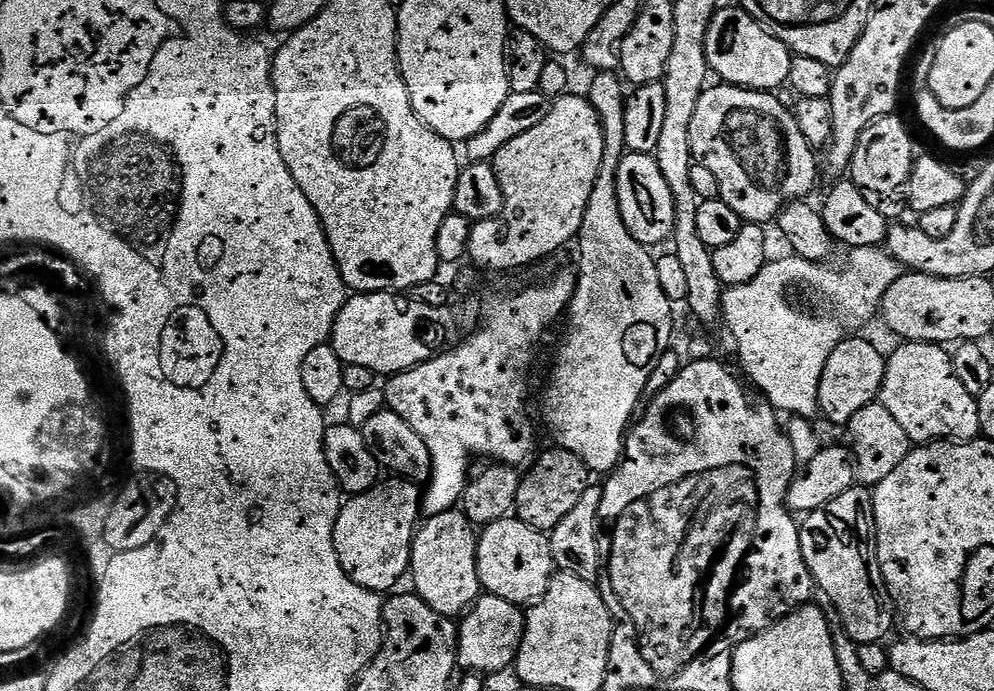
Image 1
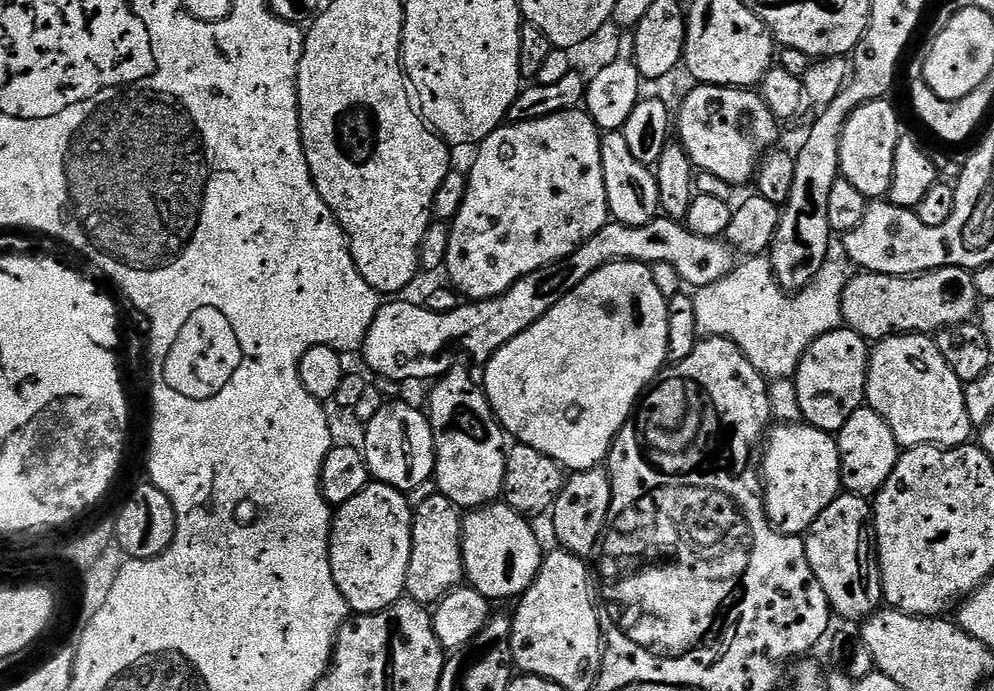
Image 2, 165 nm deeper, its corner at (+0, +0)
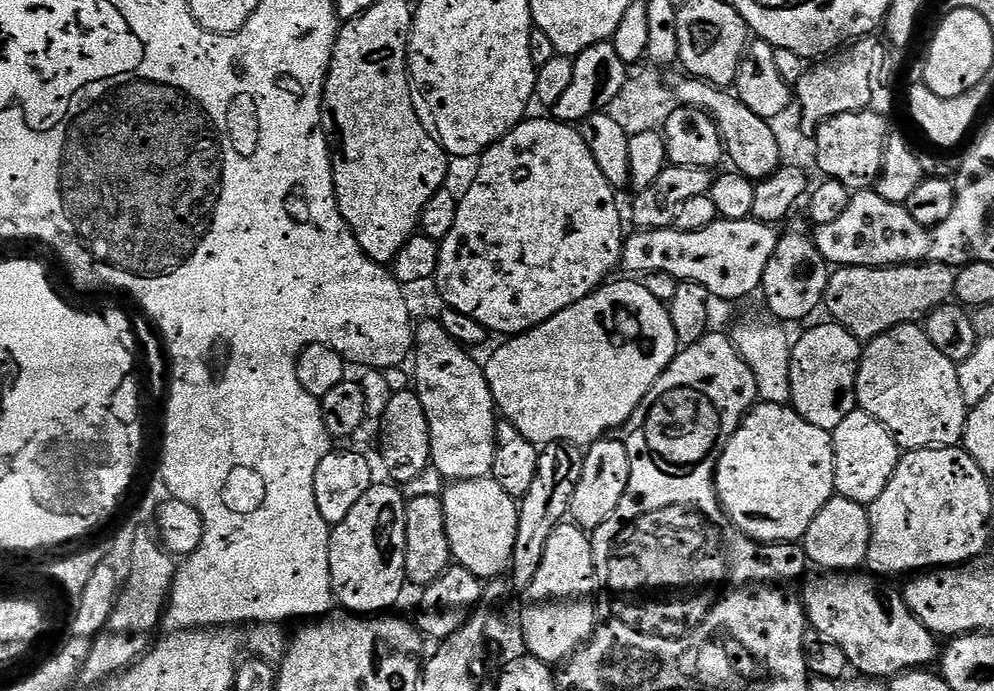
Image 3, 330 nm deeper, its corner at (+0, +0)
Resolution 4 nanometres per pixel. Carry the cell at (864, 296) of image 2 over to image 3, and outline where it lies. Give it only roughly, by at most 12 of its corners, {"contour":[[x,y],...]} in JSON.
{"contour":[[949,265],[836,268],[823,307],[861,341],[956,291]]}

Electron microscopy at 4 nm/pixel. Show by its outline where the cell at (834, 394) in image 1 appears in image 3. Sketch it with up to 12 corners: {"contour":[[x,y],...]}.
{"contour":[[827,322],[795,337],[791,407],[833,432],[857,411],[862,344]]}

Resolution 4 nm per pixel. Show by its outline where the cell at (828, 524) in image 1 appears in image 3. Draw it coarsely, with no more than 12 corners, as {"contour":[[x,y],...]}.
{"contour":[[835,495],[806,530],[805,556],[820,570],[865,567],[865,505]]}

